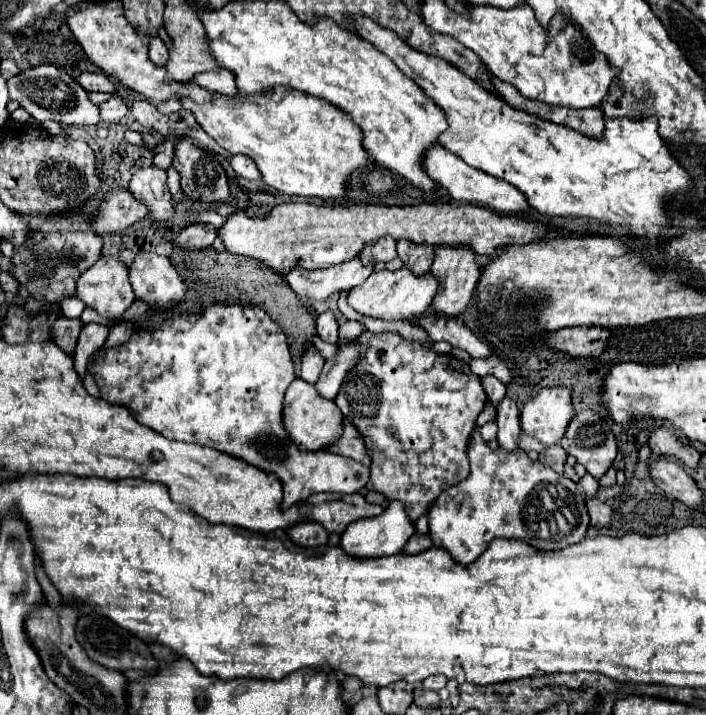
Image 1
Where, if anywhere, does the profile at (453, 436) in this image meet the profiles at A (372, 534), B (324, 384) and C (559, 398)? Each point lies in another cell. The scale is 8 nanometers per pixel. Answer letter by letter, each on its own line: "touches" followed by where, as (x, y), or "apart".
A: touches (404, 509)
B: touches (350, 369)
C: apart

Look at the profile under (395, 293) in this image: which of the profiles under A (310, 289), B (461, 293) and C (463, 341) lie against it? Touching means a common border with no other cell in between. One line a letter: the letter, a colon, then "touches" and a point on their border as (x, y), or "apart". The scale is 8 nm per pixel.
A: touches (361, 282)
B: touches (435, 292)
C: touches (422, 316)

